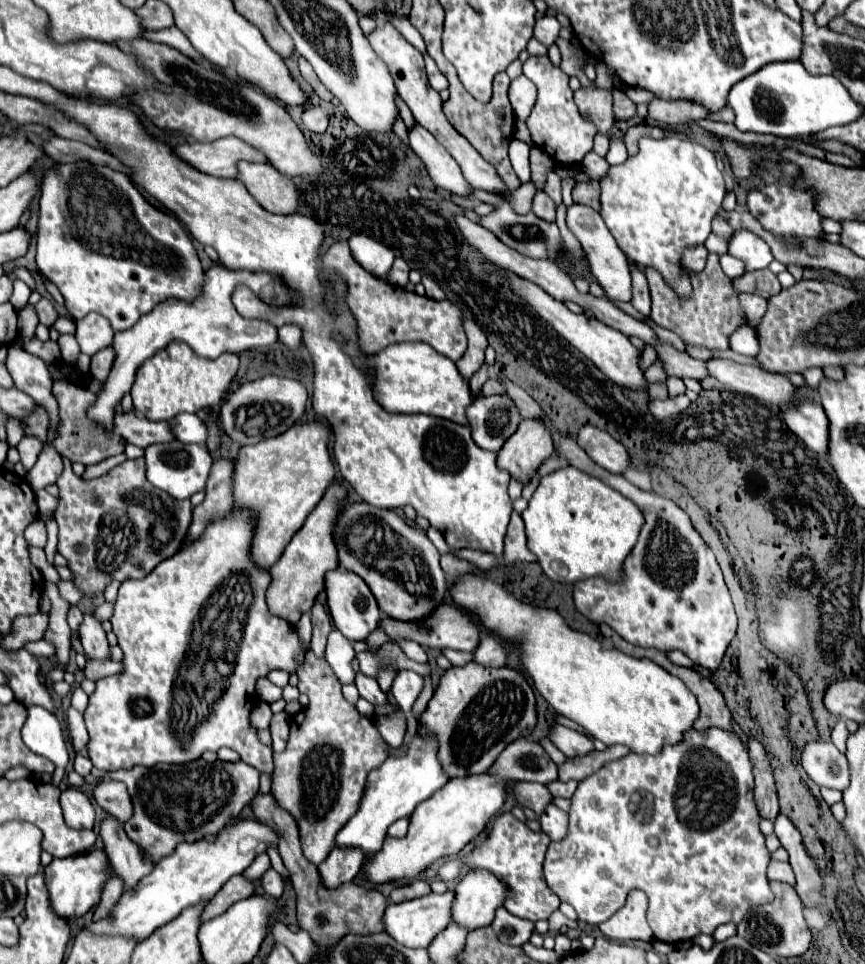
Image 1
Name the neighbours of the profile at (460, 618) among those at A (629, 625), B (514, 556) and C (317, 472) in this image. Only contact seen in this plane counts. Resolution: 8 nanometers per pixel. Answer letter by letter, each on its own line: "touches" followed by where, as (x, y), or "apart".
A: apart
B: apart
C: apart

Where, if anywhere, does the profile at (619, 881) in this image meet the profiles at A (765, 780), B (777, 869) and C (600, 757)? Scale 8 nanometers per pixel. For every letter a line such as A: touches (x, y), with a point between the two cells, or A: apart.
A: touches (754, 783)
B: touches (766, 870)
C: touches (604, 764)

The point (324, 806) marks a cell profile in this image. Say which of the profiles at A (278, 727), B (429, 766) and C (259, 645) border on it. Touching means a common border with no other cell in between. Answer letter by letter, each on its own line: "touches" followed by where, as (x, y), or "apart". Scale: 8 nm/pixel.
A: touches (283, 750)
B: touches (359, 800)
C: touches (274, 766)

